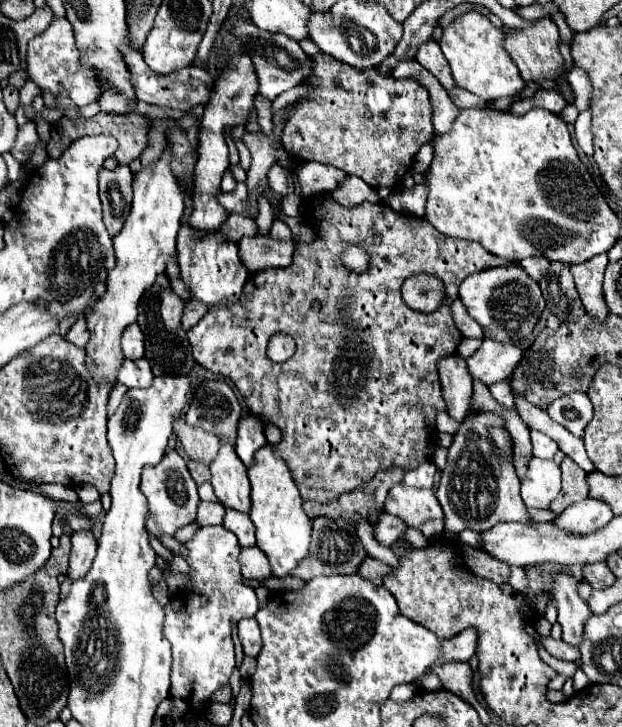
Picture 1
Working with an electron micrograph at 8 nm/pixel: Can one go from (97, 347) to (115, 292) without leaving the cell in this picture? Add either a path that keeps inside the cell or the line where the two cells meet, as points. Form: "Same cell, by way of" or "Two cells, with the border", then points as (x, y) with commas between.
Same cell, by way of (104, 349)

